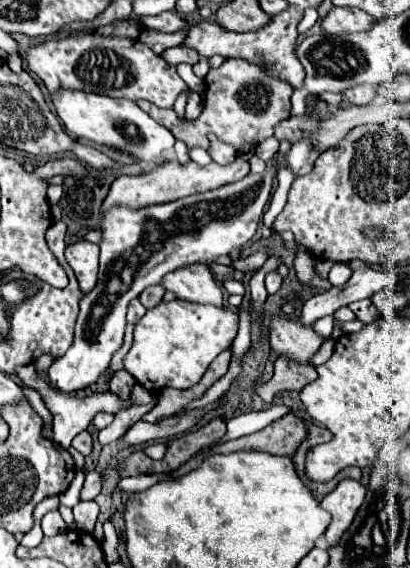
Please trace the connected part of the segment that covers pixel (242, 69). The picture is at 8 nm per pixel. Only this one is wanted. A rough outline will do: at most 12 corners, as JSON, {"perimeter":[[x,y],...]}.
{"perimeter":[[226,60],[208,72],[204,112],[136,104],[188,148],[208,132],[240,152],[290,116],[292,86]]}

